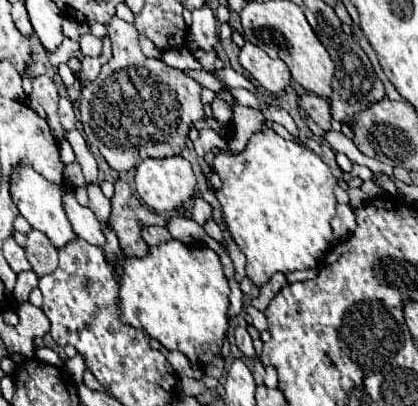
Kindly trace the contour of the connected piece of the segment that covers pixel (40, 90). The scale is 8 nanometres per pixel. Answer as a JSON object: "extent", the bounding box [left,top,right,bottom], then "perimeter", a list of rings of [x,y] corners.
{"extent":[31,75,61,133],"perimeter":[[[41,75],[33,79],[33,93],[31,97],[35,97],[39,101],[39,105],[45,109],[47,113],[47,121],[53,129],[53,133],[61,133],[61,123],[57,117],[57,103],[59,103],[59,91],[57,91],[57,83],[53,81],[53,77],[49,75]]]}

